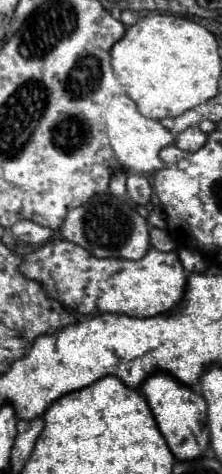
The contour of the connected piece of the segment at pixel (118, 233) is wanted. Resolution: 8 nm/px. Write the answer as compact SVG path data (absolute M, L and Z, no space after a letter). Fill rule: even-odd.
M110 193L94 195L88 203L68 211L64 225L60 227L64 239L80 245L82 249L90 251L94 257L118 257L118 259L142 259L148 251L150 237L148 237L148 223L138 211L120 197Z

